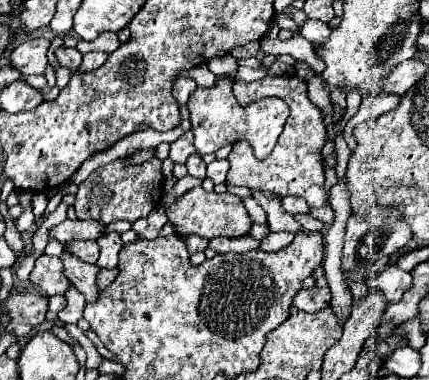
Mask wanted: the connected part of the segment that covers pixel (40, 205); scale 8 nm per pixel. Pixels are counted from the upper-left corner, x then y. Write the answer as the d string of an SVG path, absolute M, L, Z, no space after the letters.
M34 193L32 195L31 204L35 221L44 214L48 200L45 193Z

